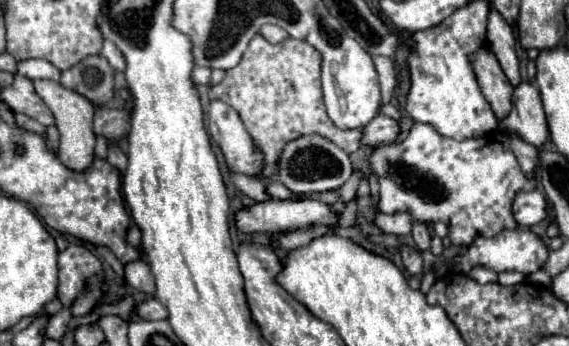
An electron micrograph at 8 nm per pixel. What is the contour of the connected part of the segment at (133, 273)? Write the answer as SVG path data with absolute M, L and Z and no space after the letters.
M132 260L124 266L124 280L136 288L136 290L144 290L146 294L154 294L154 278L150 272L150 266L146 262Z

